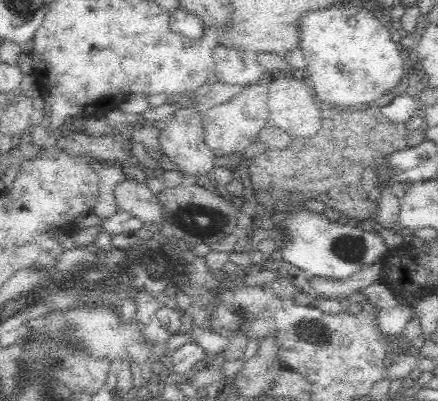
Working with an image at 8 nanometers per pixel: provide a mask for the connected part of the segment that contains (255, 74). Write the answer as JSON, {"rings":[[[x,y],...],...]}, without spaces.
{"rings":[[[215,46],[213,60],[215,61],[213,79],[230,85],[248,87],[256,84],[263,73],[254,55],[238,48]]]}

